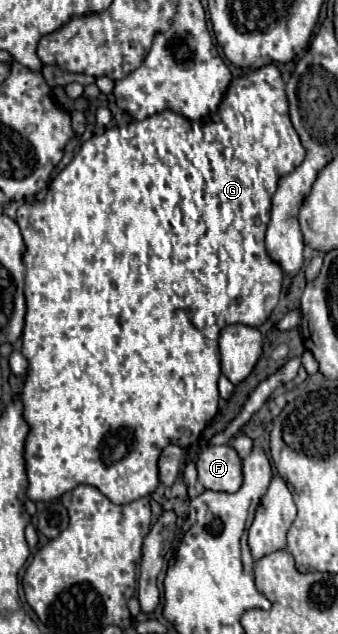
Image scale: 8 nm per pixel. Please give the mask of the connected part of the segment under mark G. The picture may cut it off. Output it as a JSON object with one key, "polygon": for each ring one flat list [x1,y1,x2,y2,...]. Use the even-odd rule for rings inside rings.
{"polygon":[[266,65,234,79,216,117,208,117,206,123,190,121,174,111,162,111,123,127,108,128,102,135,84,141,74,159,50,181,44,201,24,203,18,207,16,223,20,225,26,243,26,325,22,333,22,355,28,359,28,375,22,389,22,403,24,419,30,427,24,445,28,499,52,501,62,497,66,491,72,491,76,485,86,483,98,487,116,505,132,503,154,493,158,487,156,461,164,445,188,445,198,441,200,433,218,411,218,335,222,327,230,323,260,327,278,303,284,271,264,249,264,235,270,221,270,199,276,191,278,179,294,171,294,167,304,161,304,155,306,151,288,117,288,101,280,71,274,65]]}

